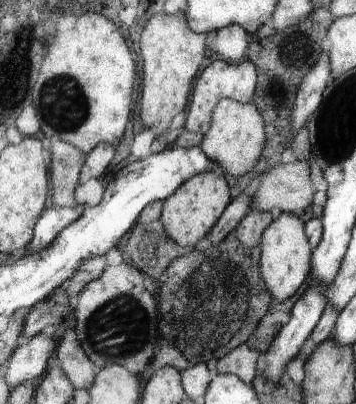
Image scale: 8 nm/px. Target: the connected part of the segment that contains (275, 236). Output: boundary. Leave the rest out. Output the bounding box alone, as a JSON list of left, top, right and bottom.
[258,214,322,304]

